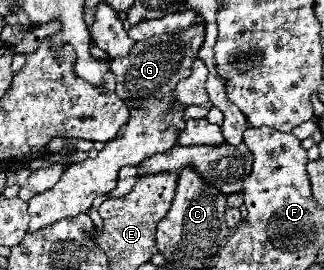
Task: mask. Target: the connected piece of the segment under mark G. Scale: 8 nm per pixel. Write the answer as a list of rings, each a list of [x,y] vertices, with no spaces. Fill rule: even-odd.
[[[197,22],[193,28],[187,28],[179,34],[155,36],[145,42],[137,42],[127,58],[117,58],[111,62],[111,72],[115,74],[117,96],[121,100],[129,100],[129,122],[121,138],[111,140],[99,152],[95,160],[87,158],[83,162],[69,164],[63,172],[63,178],[47,192],[35,194],[29,200],[29,232],[37,232],[39,228],[53,224],[63,218],[73,218],[81,212],[87,212],[97,196],[111,192],[117,186],[117,174],[123,166],[137,166],[145,162],[149,156],[157,152],[165,152],[173,148],[179,140],[179,134],[185,128],[185,122],[173,126],[173,118],[181,118],[179,112],[169,112],[171,90],[177,82],[185,80],[191,72],[193,58],[197,56],[205,38],[205,22]]]

